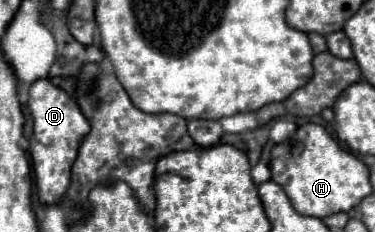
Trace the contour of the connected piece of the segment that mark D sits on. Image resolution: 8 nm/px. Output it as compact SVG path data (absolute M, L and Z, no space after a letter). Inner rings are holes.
M39 79L29 87L27 107L33 115L33 135L29 139L29 153L33 161L37 197L43 205L55 205L67 191L71 179L71 165L77 157L81 139L89 133L89 123L79 105L59 87L47 79Z

